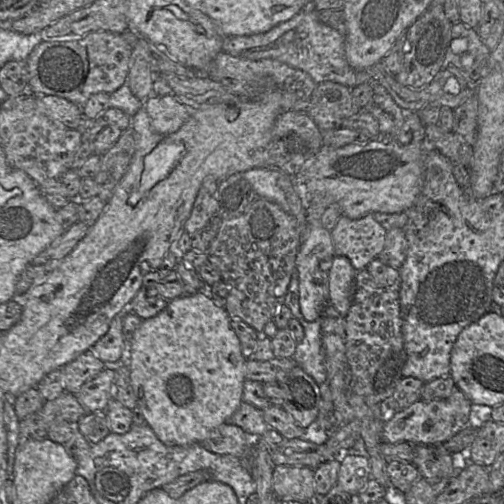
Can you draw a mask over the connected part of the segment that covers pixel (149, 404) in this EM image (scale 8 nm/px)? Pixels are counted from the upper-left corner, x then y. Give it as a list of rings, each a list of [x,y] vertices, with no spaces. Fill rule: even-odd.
[[[199,291],[192,295],[182,295],[168,301],[167,306],[157,315],[142,320],[135,330],[131,340],[130,380],[133,387],[137,406],[141,409],[146,423],[153,429],[158,439],[168,446],[182,446],[192,443],[201,443],[209,438],[211,432],[223,423],[226,423],[233,413],[240,407],[243,395],[246,360],[242,354],[241,343],[231,328],[230,317],[225,307],[216,305],[207,291]]]

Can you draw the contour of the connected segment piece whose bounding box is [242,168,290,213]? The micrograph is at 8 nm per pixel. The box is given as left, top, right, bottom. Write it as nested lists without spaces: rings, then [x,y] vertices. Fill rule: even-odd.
[[[253,168],[242,173],[258,197],[278,204],[285,212],[290,213],[290,206],[284,190],[278,180],[283,172],[274,168]]]

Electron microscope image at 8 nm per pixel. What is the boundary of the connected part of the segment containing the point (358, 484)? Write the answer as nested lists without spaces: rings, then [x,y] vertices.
[[[347,455],[343,458],[337,484],[347,493],[359,494],[371,479],[371,467],[367,457]]]

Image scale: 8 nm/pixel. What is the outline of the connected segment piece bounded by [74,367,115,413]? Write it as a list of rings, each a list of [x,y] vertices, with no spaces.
[[[105,367],[95,377],[88,380],[80,390],[74,394],[86,413],[105,411],[111,400],[111,387],[115,370]]]

